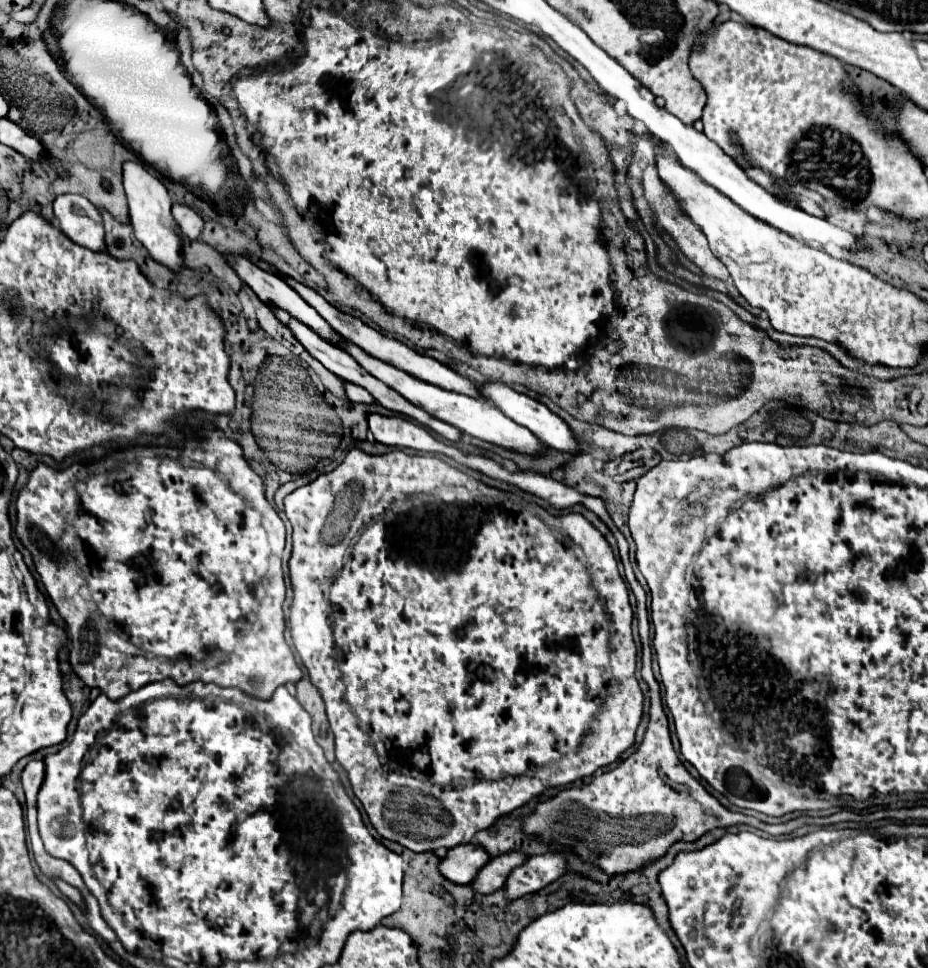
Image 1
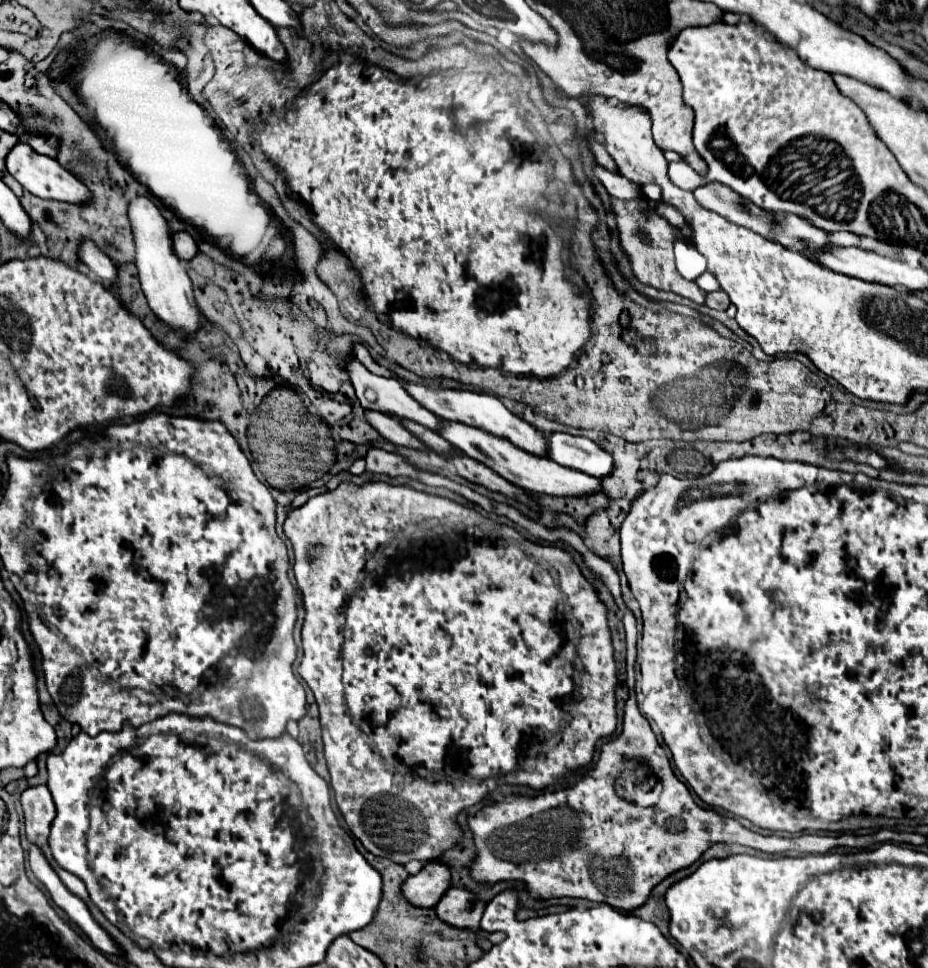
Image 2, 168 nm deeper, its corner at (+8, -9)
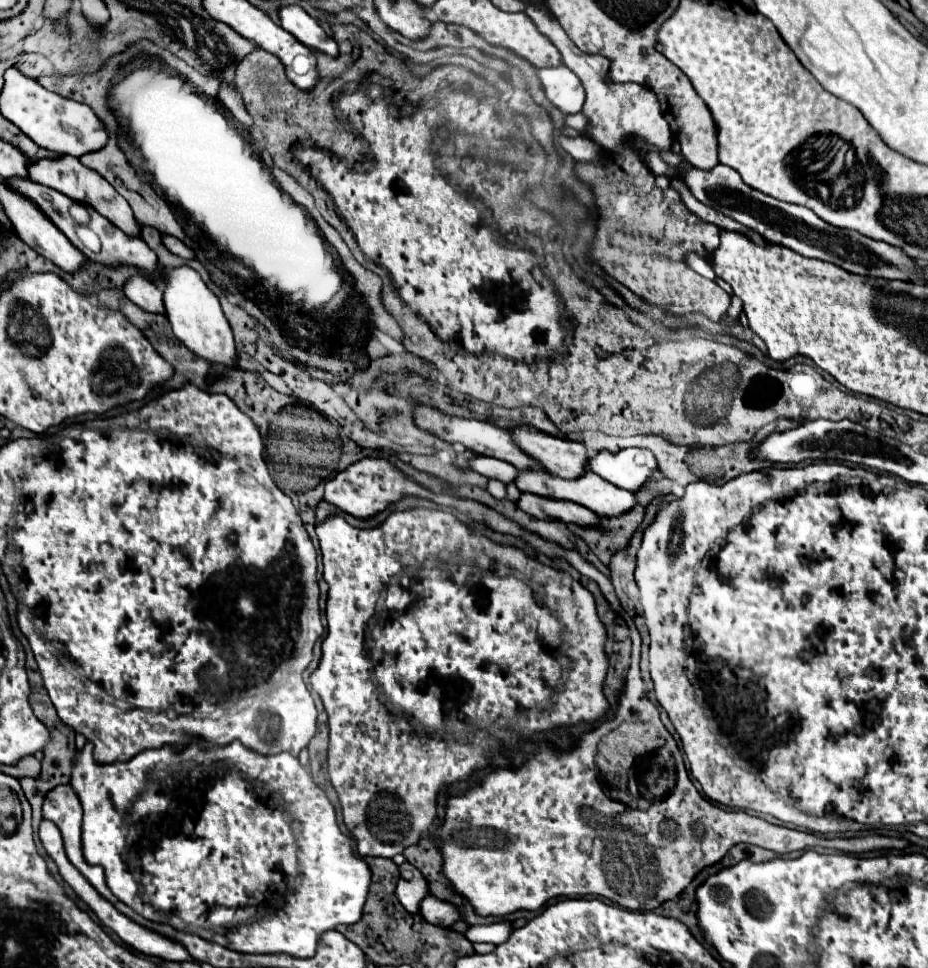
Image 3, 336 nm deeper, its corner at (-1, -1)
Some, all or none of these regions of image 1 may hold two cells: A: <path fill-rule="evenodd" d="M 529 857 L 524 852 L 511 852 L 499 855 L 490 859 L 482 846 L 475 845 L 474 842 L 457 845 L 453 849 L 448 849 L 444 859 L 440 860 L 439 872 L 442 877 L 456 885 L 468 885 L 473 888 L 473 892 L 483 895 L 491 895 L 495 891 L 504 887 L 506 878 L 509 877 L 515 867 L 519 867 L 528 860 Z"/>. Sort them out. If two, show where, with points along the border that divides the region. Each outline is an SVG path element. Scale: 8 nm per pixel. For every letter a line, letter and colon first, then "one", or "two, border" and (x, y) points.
A: two, border (490, 859), (476, 873), (470, 883)

